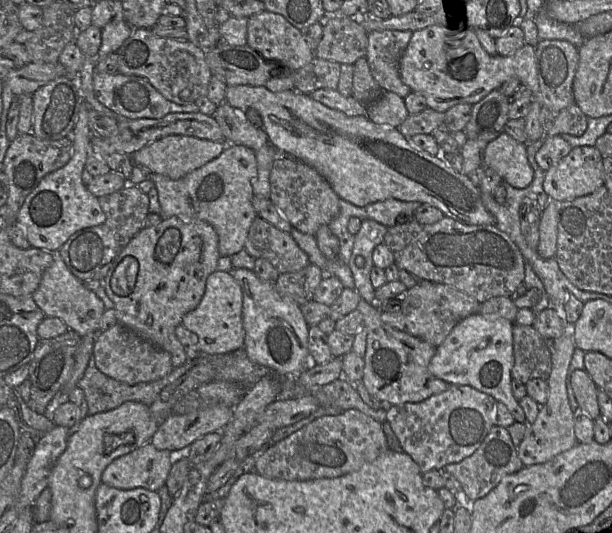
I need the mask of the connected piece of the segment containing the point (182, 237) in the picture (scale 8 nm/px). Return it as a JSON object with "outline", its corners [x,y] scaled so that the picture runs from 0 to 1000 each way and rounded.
{"outline":[[[281,405],[266,409],[253,424],[235,426],[203,463],[168,525],[168,538],[186,568],[193,604],[273,659],[279,668],[283,689],[294,689],[307,672],[301,651],[288,632],[286,615],[297,606],[304,587],[325,572],[335,548],[338,520],[355,507],[359,482],[356,441],[351,430],[332,413]]]}

